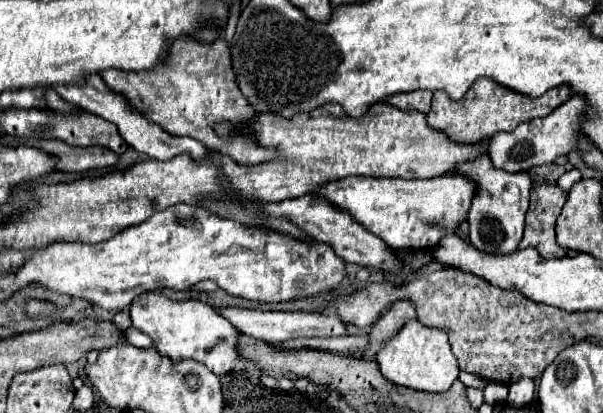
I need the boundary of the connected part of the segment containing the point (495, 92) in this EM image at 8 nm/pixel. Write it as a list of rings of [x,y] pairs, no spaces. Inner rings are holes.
[[[480,78],[470,86],[470,90],[458,102],[450,100],[450,96],[444,90],[436,90],[434,98],[432,98],[432,108],[428,112],[428,124],[430,124],[430,128],[448,134],[458,144],[476,144],[476,142],[488,140],[496,132],[514,130],[522,122],[546,116],[552,110],[556,110],[558,106],[562,106],[568,98],[570,98],[568,86],[552,88],[542,98],[530,98],[530,96],[518,94],[506,86],[500,86],[490,78]]]

